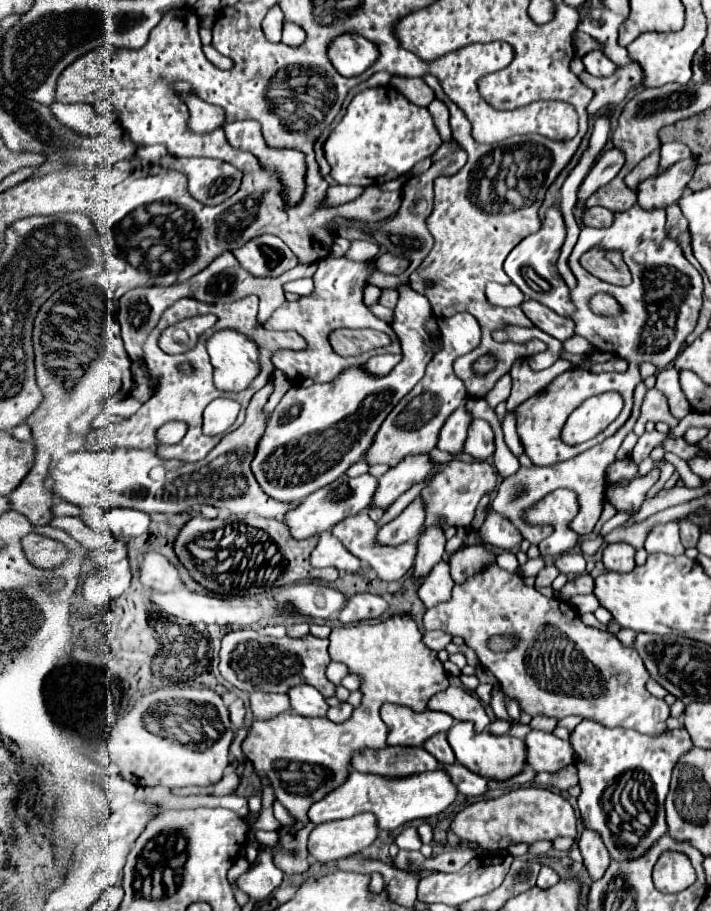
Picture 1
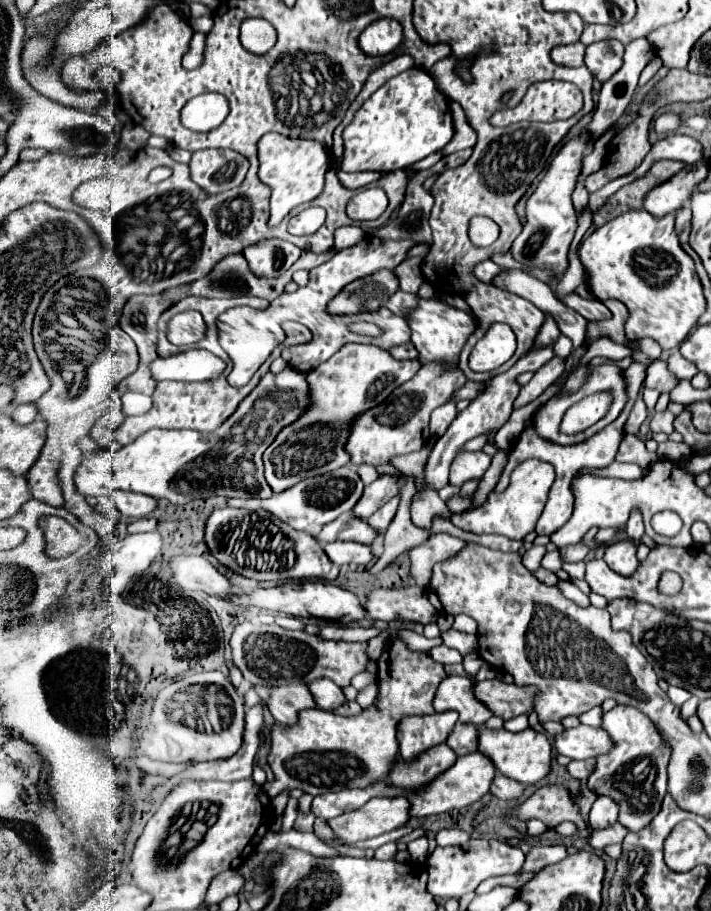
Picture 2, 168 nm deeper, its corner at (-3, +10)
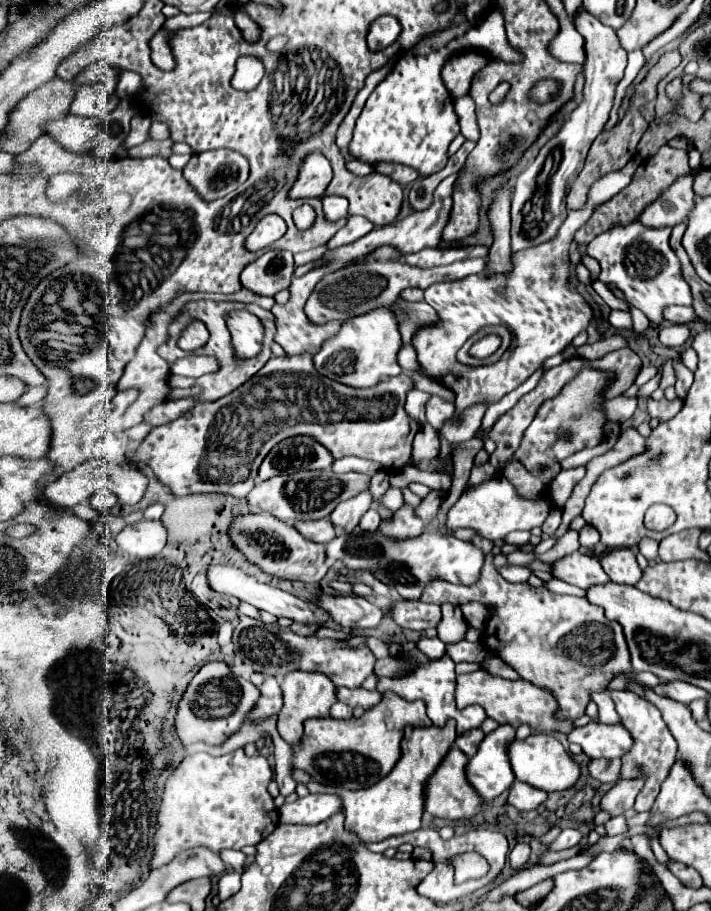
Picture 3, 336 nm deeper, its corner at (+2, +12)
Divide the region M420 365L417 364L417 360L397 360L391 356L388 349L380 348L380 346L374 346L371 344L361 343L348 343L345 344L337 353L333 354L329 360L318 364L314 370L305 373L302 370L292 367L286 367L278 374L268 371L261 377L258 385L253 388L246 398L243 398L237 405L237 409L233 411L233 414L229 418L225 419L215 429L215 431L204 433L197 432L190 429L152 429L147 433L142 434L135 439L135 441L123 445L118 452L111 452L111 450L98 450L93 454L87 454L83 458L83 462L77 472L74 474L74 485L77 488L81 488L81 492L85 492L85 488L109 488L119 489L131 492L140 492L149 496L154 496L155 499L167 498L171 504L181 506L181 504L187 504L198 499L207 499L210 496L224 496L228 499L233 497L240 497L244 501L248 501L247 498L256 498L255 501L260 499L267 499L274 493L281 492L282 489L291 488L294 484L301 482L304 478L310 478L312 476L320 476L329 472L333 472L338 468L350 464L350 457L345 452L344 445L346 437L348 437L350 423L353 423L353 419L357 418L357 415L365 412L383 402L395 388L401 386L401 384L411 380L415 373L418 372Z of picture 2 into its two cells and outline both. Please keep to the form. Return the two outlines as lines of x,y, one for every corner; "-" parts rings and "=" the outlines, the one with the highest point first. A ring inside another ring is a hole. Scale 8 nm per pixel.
348,343
329,360
318,364
314,370
307,373
306,380
310,387
310,406
301,419
296,420
281,429
277,439
263,454
264,478
274,493
282,489
291,488
304,478
320,476
333,472
338,468
350,464
350,457
345,452
344,445
348,437
350,423
357,415
383,402
395,388
411,380
418,372
420,365
417,360
397,360
391,356
388,349
371,344
=
286,367
278,374
268,371
261,377
258,385
237,405
237,409
225,419
215,431
204,433
190,429
152,429
142,434
135,441
123,445
118,452
98,450
87,454
77,472
74,485
85,492
85,488
109,488
131,492
140,492
155,499
167,498
171,504
181,506
210,496
224,496
228,499
240,497
267,499
274,492
264,478
263,454
274,444
281,429
305,415
310,406
310,387
306,380
307,373
297,368

